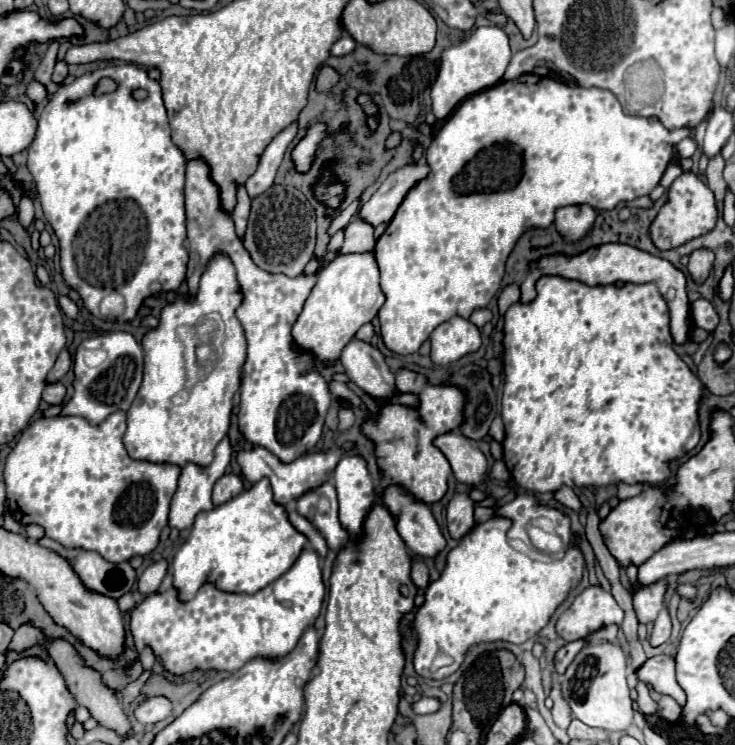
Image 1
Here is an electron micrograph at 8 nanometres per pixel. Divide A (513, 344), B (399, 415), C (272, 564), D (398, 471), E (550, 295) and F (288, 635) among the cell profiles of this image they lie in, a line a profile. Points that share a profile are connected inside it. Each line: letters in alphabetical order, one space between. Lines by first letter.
A E
B D
C
F

